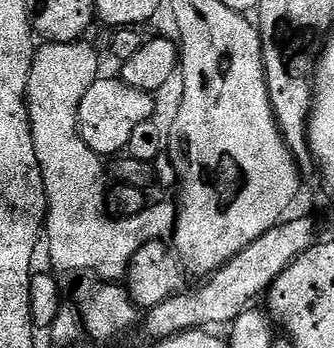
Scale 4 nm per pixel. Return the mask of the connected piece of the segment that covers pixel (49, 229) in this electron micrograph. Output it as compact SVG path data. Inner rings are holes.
M85 40L69 41L68 43L60 43L59 41L52 41L49 43L42 43L35 48L34 58L32 59L32 71L28 75L28 87L26 88L26 106L30 112L30 126L32 127L32 147L36 147L36 163L40 163L40 175L44 179L44 191L46 192L46 223L44 226L44 245L50 248L50 261L55 265L55 270L63 269L66 273L95 273L96 276L102 277L103 282L118 283L125 278L130 271L130 264L136 255L136 251L140 251L144 247L144 243L149 241L156 241L165 238L167 234L173 230L176 220L176 205L173 200L158 201L146 207L140 213L133 215L118 215L109 217L106 214L108 210L108 189L107 186L102 186L102 180L107 179L108 173L102 165L104 165L103 158L99 157L96 151L92 151L92 147L88 147L88 143L84 143L84 139L78 130L78 116L80 115L80 103L84 103L84 95L88 95L88 87L92 87L92 83L96 83L100 76L98 70L98 53L92 46L86 45Z

